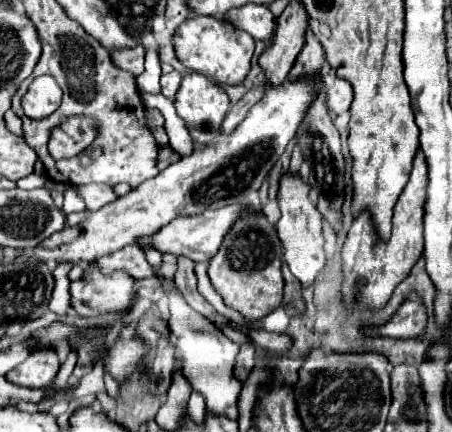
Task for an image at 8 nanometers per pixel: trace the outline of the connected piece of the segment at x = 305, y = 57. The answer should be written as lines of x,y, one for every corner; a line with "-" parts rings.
308,28
306,30
306,42
304,42
304,48
302,52
298,54
292,70
290,70
290,76
296,78
300,74
306,74
306,72
312,72
312,70
320,70
320,66
326,66
326,56
324,56
324,48
322,44
316,40
316,36
312,34
312,30

